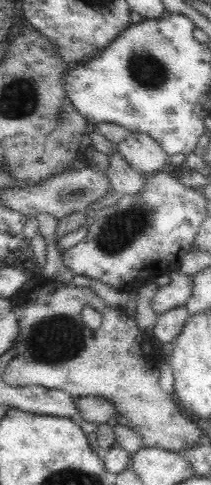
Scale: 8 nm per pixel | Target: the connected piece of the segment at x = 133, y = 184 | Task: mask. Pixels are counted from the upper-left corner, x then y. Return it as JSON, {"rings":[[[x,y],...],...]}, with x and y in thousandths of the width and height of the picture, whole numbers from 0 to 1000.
{"rings":[[[559,309],[512,332],[512,365],[526,367],[521,379],[545,396],[573,404],[645,402],[678,384],[682,363],[630,351]]]}

